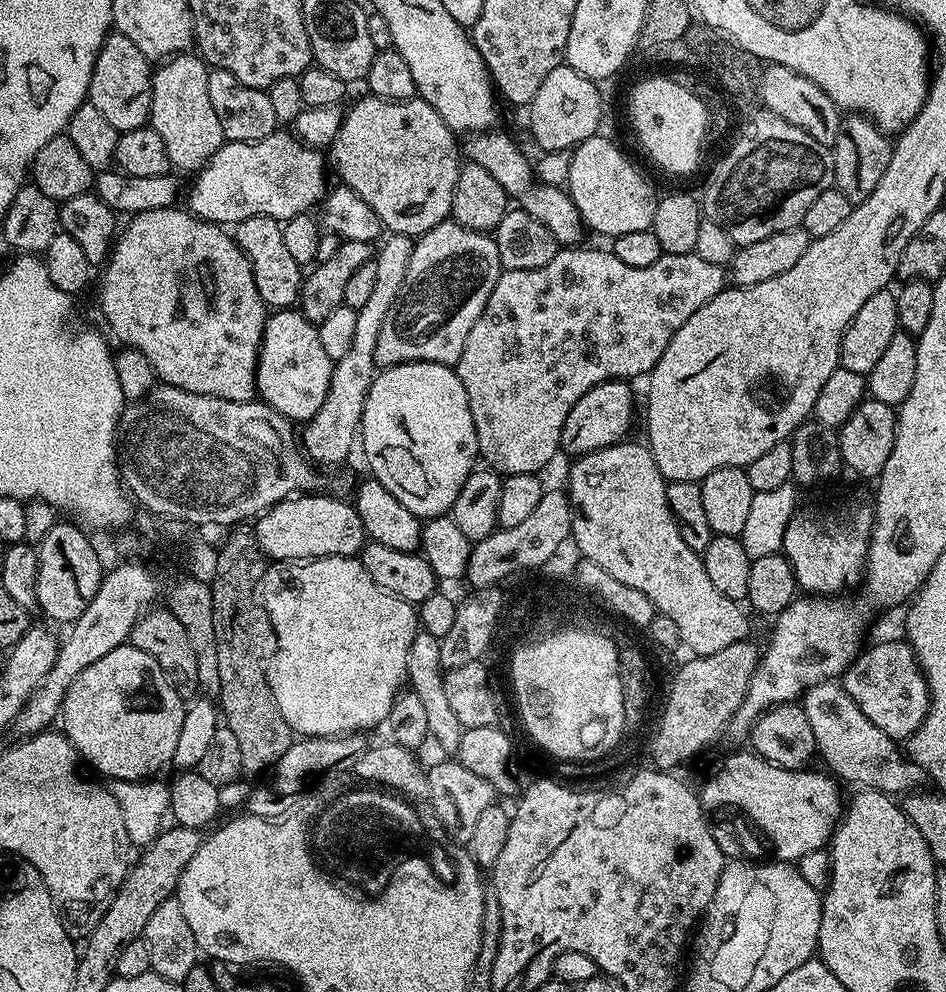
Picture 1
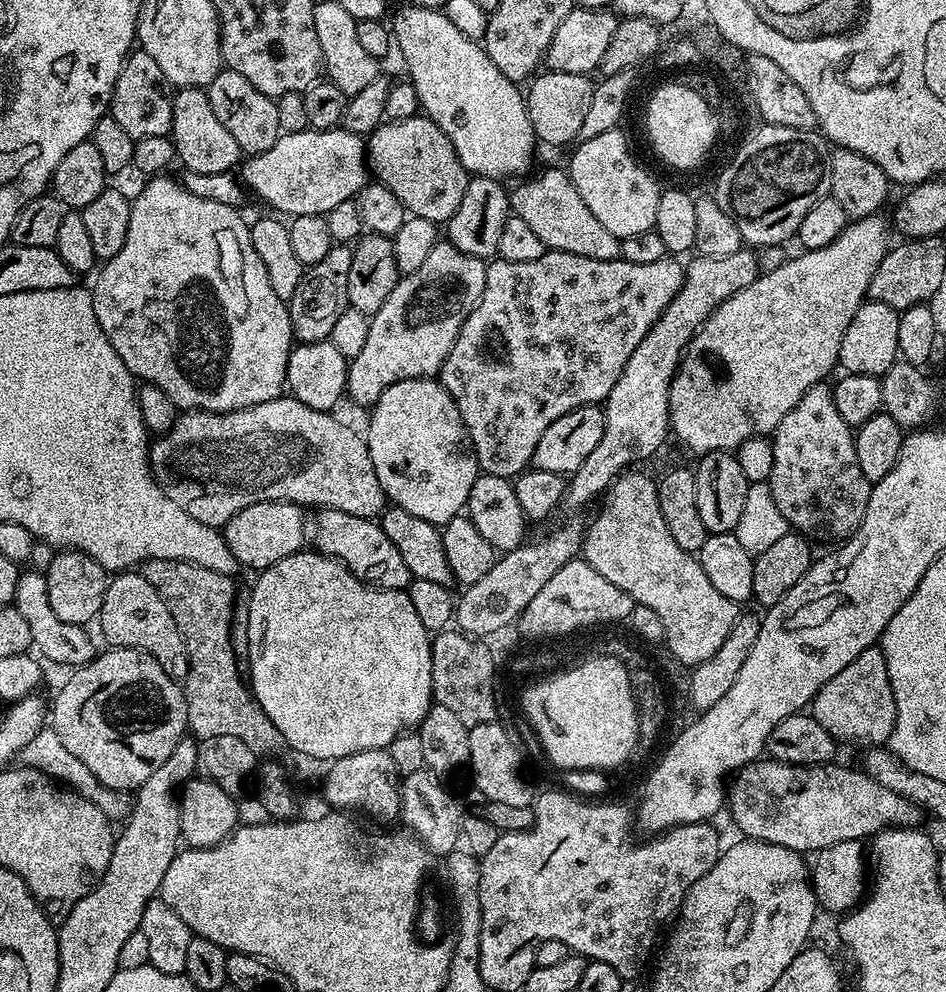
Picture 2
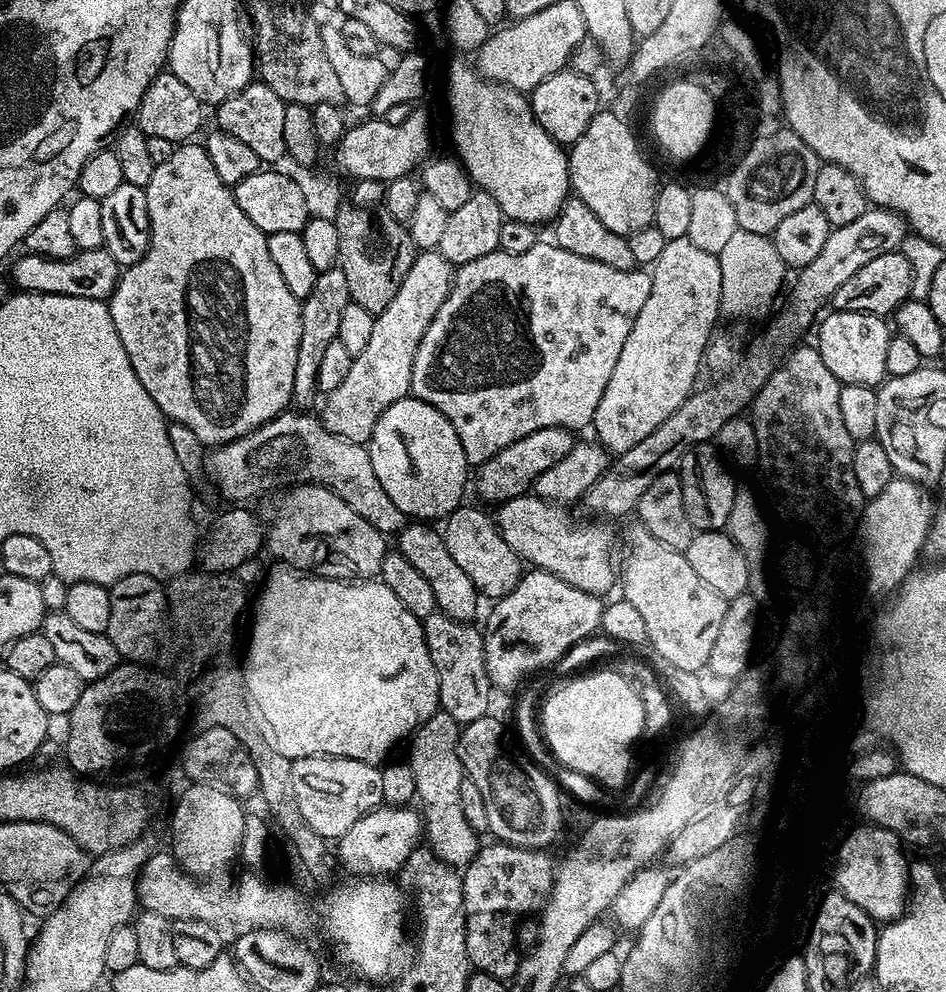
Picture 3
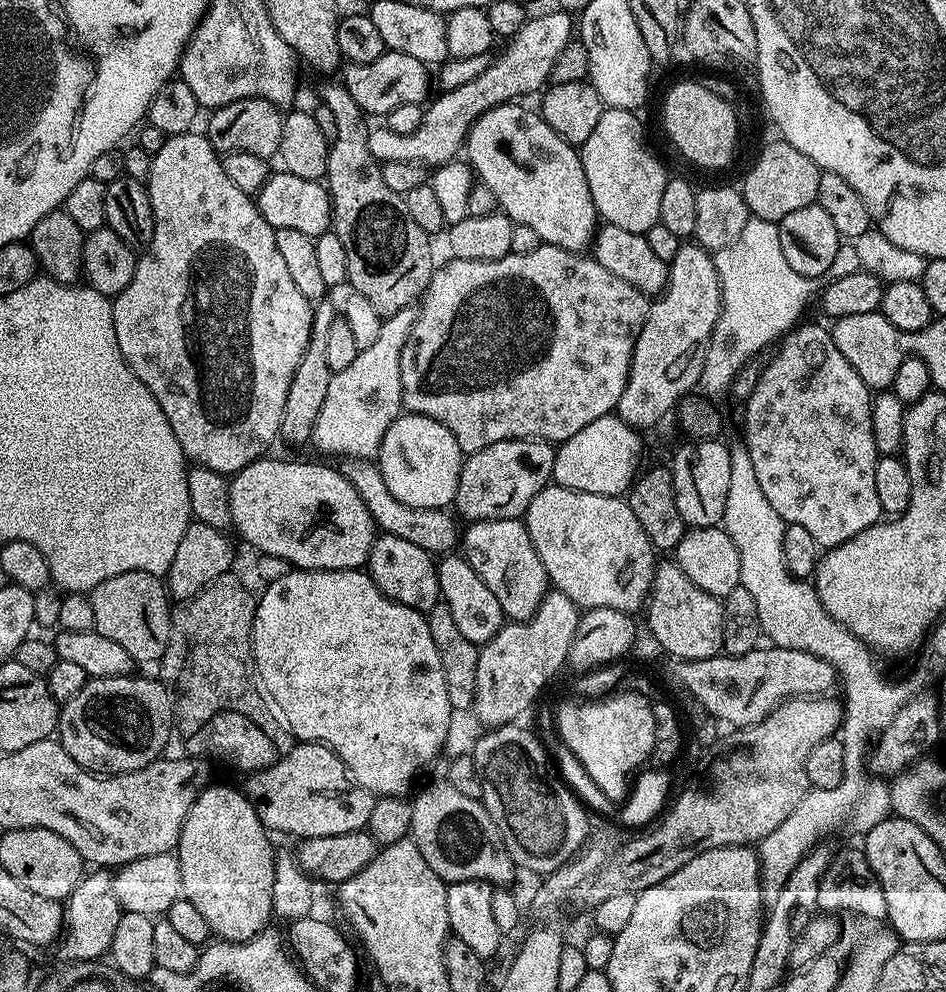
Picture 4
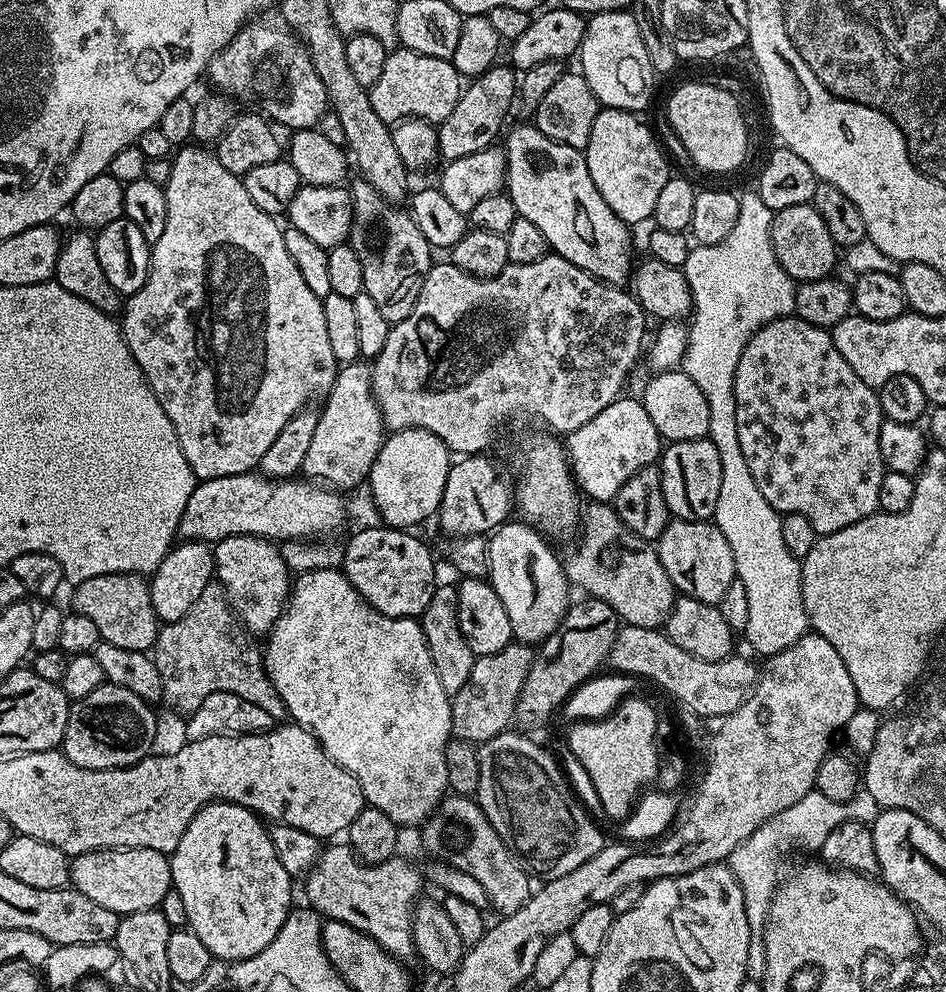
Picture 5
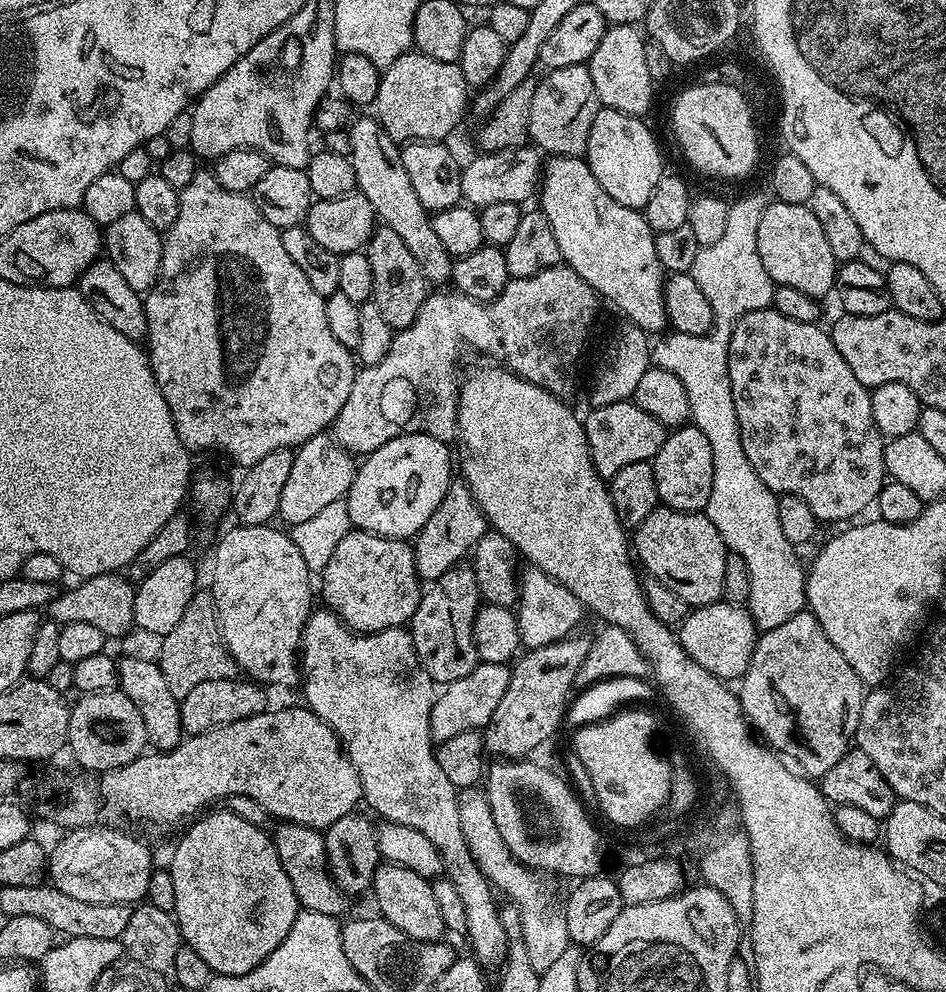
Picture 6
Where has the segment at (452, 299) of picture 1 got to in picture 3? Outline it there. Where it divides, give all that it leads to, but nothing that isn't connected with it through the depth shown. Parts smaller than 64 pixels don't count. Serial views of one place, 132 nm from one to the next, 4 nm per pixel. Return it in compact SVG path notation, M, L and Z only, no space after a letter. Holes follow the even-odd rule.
M424 250L417 255L414 266L410 268L410 274L406 274L398 294L394 294L394 302L390 302L390 306L386 306L386 310L382 310L376 316L374 330L370 334L370 343L366 345L366 350L352 357L352 365L346 373L345 380L333 392L323 397L322 419L324 425L334 434L355 444L367 445L372 439L378 418L382 418L384 411L394 402L411 393L414 358L433 318L440 313L440 307L451 295L453 283L454 265L439 250Z

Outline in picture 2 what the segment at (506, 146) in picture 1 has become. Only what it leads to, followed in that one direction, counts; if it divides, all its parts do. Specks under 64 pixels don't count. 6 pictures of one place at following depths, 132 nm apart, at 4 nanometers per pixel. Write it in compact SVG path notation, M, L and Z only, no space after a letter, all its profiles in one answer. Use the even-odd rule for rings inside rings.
M563 167L548 168L534 176L527 182L517 183L520 185L516 189L511 189L510 208L515 216L534 229L538 238L542 238L545 249L578 254L582 258L620 259L621 237L610 234L610 230L606 230L606 226L594 218L590 206L582 202L578 186L574 186L571 176Z

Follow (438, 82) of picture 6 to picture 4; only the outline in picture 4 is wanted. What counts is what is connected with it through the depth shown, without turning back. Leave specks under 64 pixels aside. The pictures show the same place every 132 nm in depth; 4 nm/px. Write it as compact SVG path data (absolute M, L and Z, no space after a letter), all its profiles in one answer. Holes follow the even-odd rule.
M385 50L374 62L345 63L342 68L343 72L344 88L350 90L350 98L354 98L354 102L358 102L360 109L369 117L380 116L380 118L384 118L387 117L390 110L394 110L398 106L403 104L423 105L429 99L429 65L418 62L418 58L410 58L410 54L398 54Z

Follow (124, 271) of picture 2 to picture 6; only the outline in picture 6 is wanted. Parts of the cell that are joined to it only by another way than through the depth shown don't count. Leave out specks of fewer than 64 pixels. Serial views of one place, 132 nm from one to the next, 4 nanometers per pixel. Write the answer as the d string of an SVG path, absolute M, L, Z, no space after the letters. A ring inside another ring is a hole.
M197 170L190 186L179 189L180 205L178 206L178 222L169 228L163 237L162 266L158 282L144 296L144 309L148 322L146 351L152 373L158 382L158 390L162 390L162 398L166 398L166 406L170 406L170 414L174 418L174 426L178 430L178 438L193 453L221 452L229 456L241 469L254 466L261 458L266 458L270 450L283 448L297 449L310 438L321 435L336 423L342 406L346 406L346 398L350 398L350 390L354 386L354 378L358 371L353 349L342 346L338 338L330 330L326 322L325 297L310 286L306 274L298 270L298 265L286 254L286 246L282 246L281 229L275 228L258 210L251 195L226 190L218 182L215 171Z

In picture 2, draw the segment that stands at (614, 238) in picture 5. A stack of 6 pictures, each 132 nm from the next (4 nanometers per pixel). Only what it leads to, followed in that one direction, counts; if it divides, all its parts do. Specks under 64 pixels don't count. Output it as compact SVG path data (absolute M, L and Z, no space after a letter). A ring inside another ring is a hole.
M410 2L405 3L405 8L398 9L392 20L390 16L390 31L395 47L398 52L400 48L400 56L408 67L407 79L411 80L414 90L418 90L423 115L429 116L440 127L442 134L450 138L465 170L472 176L485 176L501 182L508 182L511 176L527 177L538 141L530 126L526 96L517 81L506 78L506 74L502 74L502 70L490 62L484 53L483 43L466 38L466 34L454 30L450 18L446 18L443 11L419 8Z

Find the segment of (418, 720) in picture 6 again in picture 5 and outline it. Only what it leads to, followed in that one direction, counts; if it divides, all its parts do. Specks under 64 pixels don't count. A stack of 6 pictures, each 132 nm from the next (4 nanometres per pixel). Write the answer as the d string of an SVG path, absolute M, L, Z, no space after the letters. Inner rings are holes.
M339 567L316 569L299 573L295 577L288 593L288 603L284 606L284 613L278 622L272 625L272 631L267 633L268 645L263 645L262 655L264 669L268 672L268 681L278 690L284 703L284 711L301 728L315 734L324 753L338 766L342 766L362 786L365 801L371 807L382 810L386 818L390 818L398 826L404 824L423 825L424 821L435 812L440 801L449 791L446 778L446 746L453 739L452 735L452 702L450 693L442 690L442 682L438 682L438 670L432 661L430 650L426 646L424 630L419 619L407 616L406 618L390 618L378 610L374 610L354 590L354 586L344 576Z

